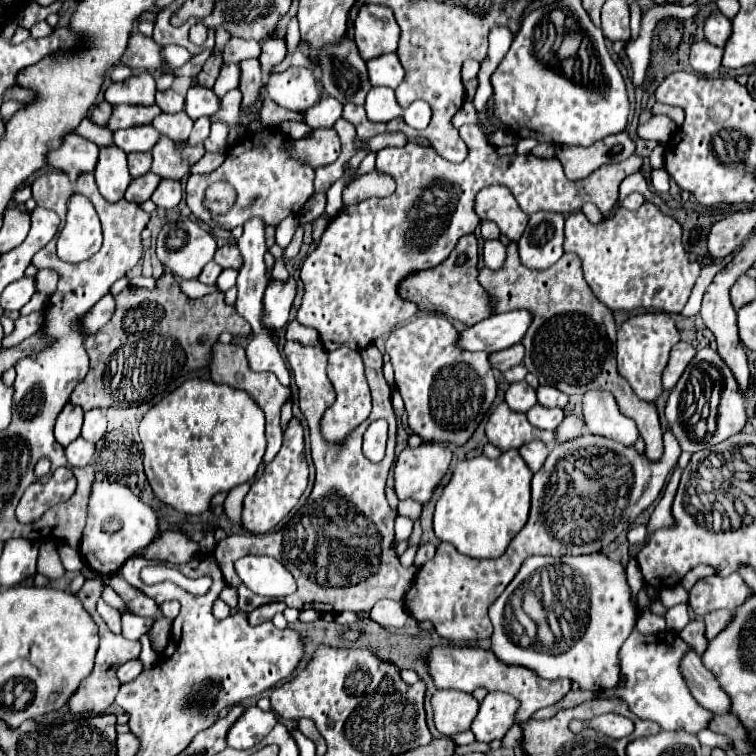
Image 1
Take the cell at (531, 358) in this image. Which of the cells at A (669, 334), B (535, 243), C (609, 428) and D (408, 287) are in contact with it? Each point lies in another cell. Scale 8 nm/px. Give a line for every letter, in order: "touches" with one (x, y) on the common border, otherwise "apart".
A: touches (623, 377)
B: touches (534, 268)
C: touches (618, 407)
D: touches (485, 292)

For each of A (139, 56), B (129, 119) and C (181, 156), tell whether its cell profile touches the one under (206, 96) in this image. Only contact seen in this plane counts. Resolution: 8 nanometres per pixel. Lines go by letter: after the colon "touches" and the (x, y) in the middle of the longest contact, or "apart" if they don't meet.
A: apart
B: apart
C: apart

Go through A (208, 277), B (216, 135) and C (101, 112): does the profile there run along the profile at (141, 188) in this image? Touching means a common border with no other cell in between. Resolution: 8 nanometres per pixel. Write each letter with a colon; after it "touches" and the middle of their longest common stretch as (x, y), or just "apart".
A: apart
B: apart
C: apart

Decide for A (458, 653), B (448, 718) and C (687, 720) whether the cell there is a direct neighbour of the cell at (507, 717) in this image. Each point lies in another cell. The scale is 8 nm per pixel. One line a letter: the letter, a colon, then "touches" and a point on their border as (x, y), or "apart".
A: touches (513, 696)
B: touches (475, 716)
C: apart

